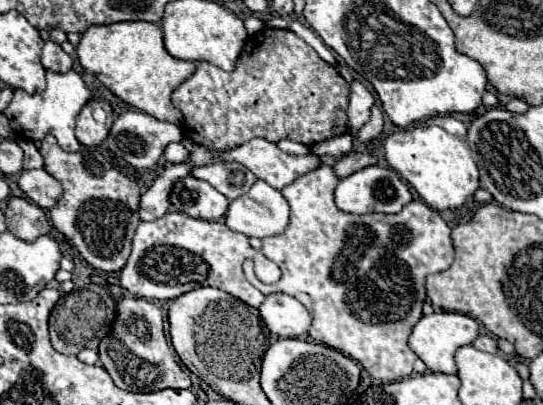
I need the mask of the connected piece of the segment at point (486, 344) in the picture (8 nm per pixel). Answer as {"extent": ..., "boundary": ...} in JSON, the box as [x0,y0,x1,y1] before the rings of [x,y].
{"extent":[472,335,498,353],"boundary":[[[480,335],[472,345],[474,345],[476,349],[480,349],[480,351],[486,351],[486,353],[498,353],[496,341],[494,341],[492,337],[488,337],[488,335]]]}

